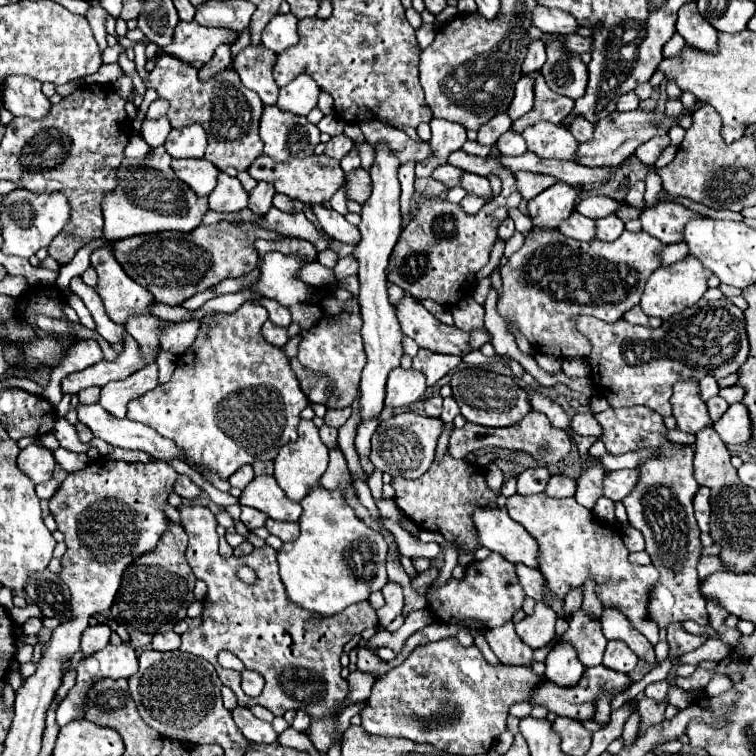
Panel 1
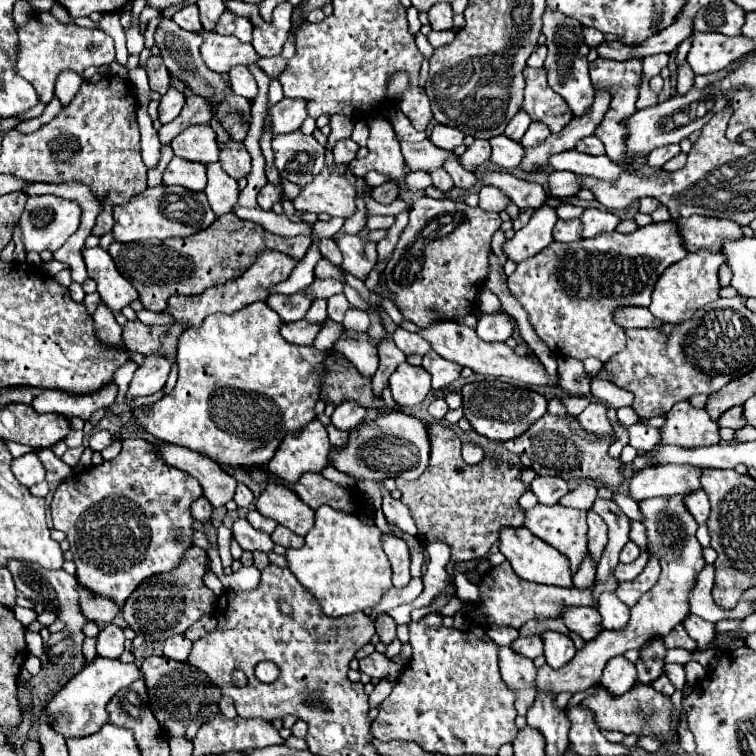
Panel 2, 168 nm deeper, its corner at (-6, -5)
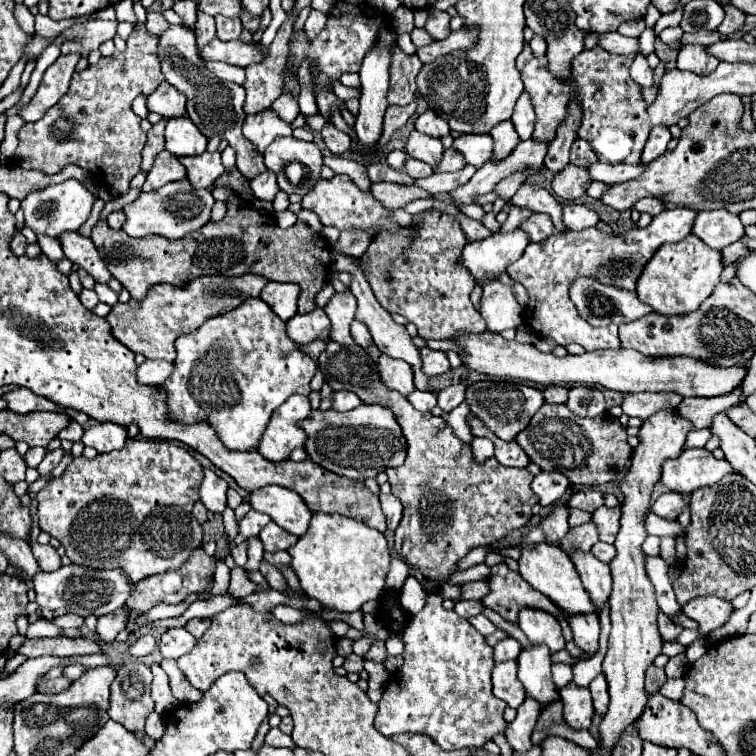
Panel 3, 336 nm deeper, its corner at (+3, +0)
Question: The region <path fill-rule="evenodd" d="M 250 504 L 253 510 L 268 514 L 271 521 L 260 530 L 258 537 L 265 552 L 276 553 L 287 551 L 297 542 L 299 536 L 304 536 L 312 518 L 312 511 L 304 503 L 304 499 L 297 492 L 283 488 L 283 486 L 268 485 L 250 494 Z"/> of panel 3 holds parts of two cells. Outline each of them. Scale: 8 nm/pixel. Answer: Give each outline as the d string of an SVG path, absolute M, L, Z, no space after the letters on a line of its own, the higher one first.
M268 485L250 494L253 510L268 514L271 521L296 536L304 536L312 518L312 511L297 492L283 486Z
M273 521L265 524L257 538L259 538L265 552L269 553L287 551L291 546L294 546L298 540L298 536L283 530L283 528L280 528L280 526Z

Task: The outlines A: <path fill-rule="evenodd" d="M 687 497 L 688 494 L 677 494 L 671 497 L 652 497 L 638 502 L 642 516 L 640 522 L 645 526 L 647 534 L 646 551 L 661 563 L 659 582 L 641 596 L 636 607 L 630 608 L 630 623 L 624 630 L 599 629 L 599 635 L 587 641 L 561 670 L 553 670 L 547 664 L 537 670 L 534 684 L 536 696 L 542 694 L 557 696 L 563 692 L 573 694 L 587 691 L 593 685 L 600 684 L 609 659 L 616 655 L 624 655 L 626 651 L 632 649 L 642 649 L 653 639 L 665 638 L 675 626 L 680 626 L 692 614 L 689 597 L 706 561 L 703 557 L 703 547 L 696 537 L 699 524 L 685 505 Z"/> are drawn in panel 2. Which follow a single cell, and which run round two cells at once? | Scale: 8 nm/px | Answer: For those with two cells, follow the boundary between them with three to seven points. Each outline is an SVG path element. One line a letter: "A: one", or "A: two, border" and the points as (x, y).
A: one

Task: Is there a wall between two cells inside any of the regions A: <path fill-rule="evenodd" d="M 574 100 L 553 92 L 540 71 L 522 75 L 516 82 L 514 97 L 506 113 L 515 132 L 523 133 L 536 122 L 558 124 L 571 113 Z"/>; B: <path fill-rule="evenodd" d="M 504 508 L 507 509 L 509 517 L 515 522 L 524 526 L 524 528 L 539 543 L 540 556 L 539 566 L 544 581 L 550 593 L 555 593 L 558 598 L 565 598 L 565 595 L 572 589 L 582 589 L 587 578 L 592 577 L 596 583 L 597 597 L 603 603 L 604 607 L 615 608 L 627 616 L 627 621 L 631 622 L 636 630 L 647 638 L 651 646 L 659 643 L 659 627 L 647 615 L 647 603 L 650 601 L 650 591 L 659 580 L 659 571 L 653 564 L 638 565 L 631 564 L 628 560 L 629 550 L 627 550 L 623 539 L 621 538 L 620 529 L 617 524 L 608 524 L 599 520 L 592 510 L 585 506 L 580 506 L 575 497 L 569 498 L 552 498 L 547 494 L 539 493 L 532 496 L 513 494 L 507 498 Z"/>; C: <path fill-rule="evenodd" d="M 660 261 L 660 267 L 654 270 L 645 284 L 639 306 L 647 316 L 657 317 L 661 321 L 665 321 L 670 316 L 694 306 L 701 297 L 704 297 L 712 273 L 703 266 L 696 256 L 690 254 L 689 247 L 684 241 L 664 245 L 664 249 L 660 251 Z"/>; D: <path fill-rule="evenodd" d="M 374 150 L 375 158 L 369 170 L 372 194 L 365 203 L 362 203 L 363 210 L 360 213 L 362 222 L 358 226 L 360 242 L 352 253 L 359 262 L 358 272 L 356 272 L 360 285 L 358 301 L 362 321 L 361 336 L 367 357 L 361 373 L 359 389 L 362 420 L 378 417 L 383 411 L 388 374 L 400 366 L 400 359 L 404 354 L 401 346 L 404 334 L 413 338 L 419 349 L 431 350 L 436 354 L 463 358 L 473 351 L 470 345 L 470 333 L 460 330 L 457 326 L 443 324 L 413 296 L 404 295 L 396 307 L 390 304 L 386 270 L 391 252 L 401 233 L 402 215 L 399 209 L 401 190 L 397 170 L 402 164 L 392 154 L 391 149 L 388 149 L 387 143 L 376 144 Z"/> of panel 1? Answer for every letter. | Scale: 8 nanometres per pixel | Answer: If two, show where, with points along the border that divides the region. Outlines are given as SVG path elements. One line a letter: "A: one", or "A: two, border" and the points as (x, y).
A: two, border (528, 76), (533, 80), (533, 104), (526, 114), (512, 121)
B: one
C: two, border (689, 253), (681, 260), (675, 261), (672, 264), (661, 264)
D: two, border (396, 307), (395, 315), (403, 334)

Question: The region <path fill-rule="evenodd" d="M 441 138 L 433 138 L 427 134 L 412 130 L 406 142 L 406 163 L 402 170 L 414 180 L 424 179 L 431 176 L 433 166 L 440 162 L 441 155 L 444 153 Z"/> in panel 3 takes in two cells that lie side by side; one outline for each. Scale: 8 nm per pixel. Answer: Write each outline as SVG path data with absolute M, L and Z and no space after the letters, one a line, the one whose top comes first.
M416 129L412 130L405 146L407 157L417 158L421 162L426 162L430 167L436 166L444 153L444 146L440 139L427 136Z
M407 157L406 163L402 166L402 170L414 180L424 179L433 173L433 167L430 167L426 162L421 162L417 158L411 157Z

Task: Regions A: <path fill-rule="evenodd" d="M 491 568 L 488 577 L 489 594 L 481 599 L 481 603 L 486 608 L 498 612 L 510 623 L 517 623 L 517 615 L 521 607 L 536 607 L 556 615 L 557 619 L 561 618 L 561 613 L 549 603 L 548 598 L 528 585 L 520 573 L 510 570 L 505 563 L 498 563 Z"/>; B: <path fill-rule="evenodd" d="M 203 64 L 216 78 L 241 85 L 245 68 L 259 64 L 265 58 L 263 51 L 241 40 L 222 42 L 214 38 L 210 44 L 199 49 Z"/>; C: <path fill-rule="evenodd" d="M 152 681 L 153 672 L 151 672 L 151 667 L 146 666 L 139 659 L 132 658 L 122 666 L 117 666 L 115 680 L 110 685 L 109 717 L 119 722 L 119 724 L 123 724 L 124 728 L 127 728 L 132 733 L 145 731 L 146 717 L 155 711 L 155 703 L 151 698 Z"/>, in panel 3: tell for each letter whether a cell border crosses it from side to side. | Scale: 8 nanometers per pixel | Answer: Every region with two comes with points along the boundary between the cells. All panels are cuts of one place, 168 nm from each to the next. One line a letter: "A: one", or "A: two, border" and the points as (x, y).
A: one
B: two, border (203, 61), (226, 61), (244, 68)
C: one

